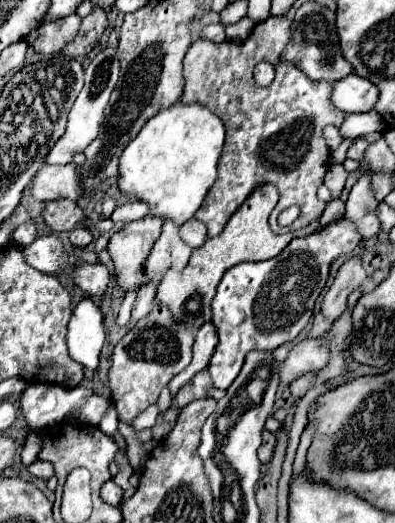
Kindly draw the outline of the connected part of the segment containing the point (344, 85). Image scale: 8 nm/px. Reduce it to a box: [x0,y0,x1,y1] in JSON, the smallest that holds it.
[331,73,379,115]

